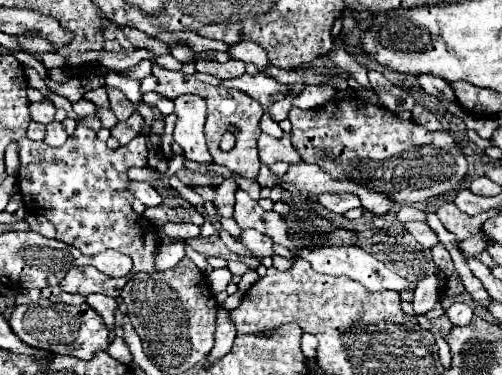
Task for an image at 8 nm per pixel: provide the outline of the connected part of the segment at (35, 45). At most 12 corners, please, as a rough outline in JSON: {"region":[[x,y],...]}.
{"region":[[30,36],[30,40],[16,38],[24,48],[36,56],[54,52],[44,36]]}

